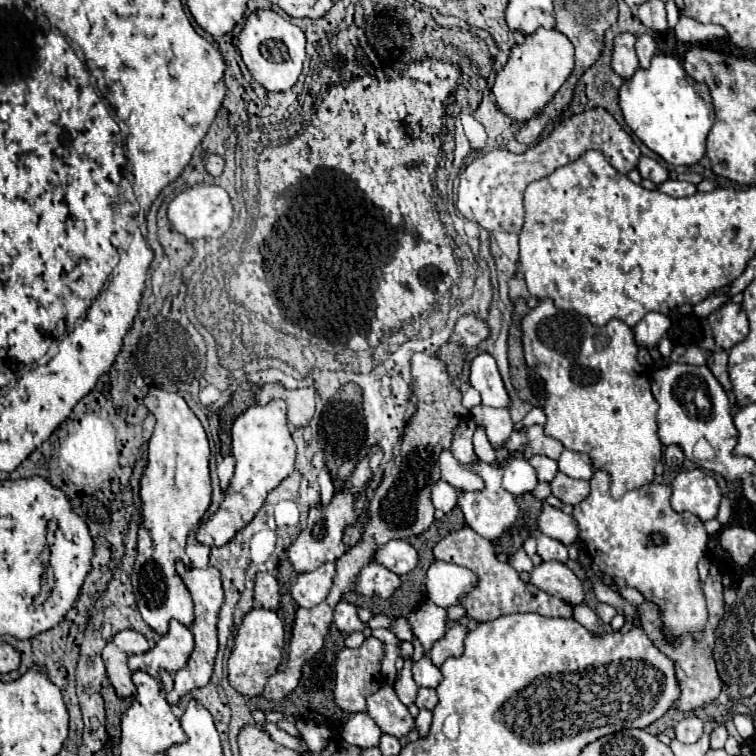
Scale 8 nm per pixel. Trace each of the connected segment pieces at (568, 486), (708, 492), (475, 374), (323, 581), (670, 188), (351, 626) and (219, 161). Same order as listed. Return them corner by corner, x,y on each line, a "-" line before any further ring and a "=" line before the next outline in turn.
558,472
554,476
554,480
550,482
552,486
552,494
556,498
560,498
564,504
578,504
588,496
590,484
586,480
574,480
562,472
=
682,470
672,482
672,508
676,512
690,512
702,522
716,518
722,500
722,490
716,480
700,470
=
478,354
470,368
470,384
482,396
482,404
490,408
510,408
510,396
500,378
496,360
490,354
=
326,562
314,572
298,574
298,578
292,584
292,598
296,600
296,604
302,608
312,608
320,604
332,588
334,574
336,574
334,562
=
666,180
664,184
658,186
658,190
664,192
664,194
668,194
668,196
674,196
674,198
696,194
696,186
694,184
690,184
690,182
678,182
678,180
=
340,602
334,608
334,624
342,634
352,634
364,628
364,622
360,622
358,618
358,606
348,604
348,602
=
208,156
206,158
206,170
212,174
212,176
220,176
222,170
224,170
224,158
222,156

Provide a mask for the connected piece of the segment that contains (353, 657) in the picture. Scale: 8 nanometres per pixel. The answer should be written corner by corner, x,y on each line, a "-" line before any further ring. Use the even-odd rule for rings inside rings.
374,636
366,638
360,648
344,648
336,656
336,686
334,686
334,698
336,704
344,712
366,712
366,698
368,694
374,694
382,686
382,658
384,658
384,642
376,640

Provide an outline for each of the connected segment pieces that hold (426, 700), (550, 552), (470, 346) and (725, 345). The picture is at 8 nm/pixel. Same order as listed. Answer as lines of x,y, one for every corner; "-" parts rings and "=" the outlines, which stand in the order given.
420,688
418,690
418,698
416,698
416,706
422,710
434,710
436,708
436,702
438,702
438,696
436,696
436,690
432,688
=
540,536
538,538
538,556
548,562
548,560
558,560
558,562
566,562
569,558
577,562
578,551
577,544
572,544
566,548
562,542
548,538
548,536
=
462,316
456,322
456,330
454,332
462,336
460,344
466,350
474,350
480,342
490,338
490,326
482,318
478,318
478,316
=
728,302
722,310
710,314
708,322
712,326
717,346
725,351
729,351
748,336
748,318
742,304

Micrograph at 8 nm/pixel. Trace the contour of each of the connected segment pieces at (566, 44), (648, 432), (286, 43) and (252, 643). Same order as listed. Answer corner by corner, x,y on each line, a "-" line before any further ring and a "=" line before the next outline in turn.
546,28
536,30
534,34
526,36
524,44
512,48
506,66
502,68
492,86
492,94
496,98
498,108
518,124
524,124
534,116
540,116
544,112
544,106
554,98
554,94
570,76
572,66
574,66
572,42
558,30
=
542,300
522,320
522,342
528,366
546,382
546,426
544,432
564,444
566,450
590,456
594,470
610,474
610,490
620,498
628,490
636,490
654,480
654,466
662,458
662,442
656,436
658,402
650,392
650,380
644,366
636,360
638,346
630,326
618,318
606,326
594,326
576,312
564,312
552,300
=
258,10
246,18
246,26
240,32
238,48
244,64
258,84
262,84
268,92
284,92
296,84
302,72
302,64
306,58
304,44
306,38
298,26
284,20
274,10
=
264,608
250,610
242,620
242,626
234,640
234,650
228,660
230,686
246,698
260,696
268,678
278,670
282,662
282,650
284,650
284,624
276,616
276,612

